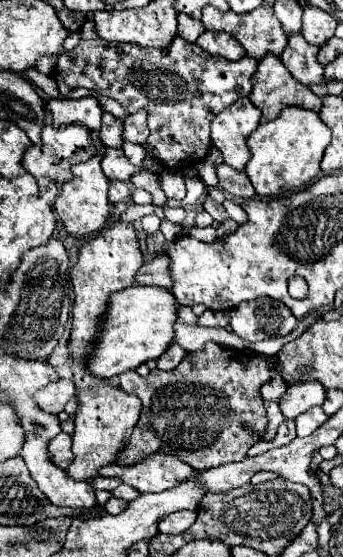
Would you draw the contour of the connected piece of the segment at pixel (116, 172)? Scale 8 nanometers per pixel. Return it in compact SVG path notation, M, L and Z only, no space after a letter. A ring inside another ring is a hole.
M106 147L102 169L108 179L120 179L120 181L128 181L130 175L134 171L138 171L138 167L134 167L128 161L128 157L124 155L122 149L112 149L112 147Z

